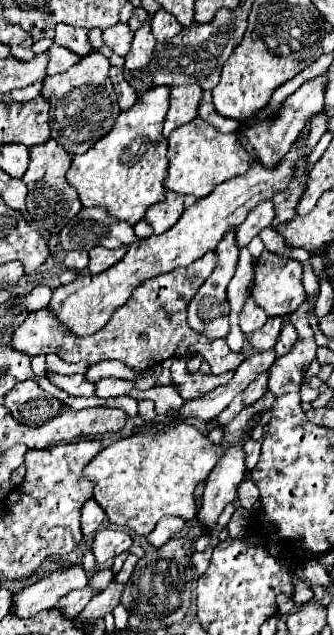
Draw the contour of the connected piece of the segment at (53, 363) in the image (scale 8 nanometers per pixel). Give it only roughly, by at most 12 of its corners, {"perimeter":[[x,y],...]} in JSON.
{"perimeter":[[47,354],[47,370],[53,374],[83,374],[89,362],[69,364],[57,354]]}

